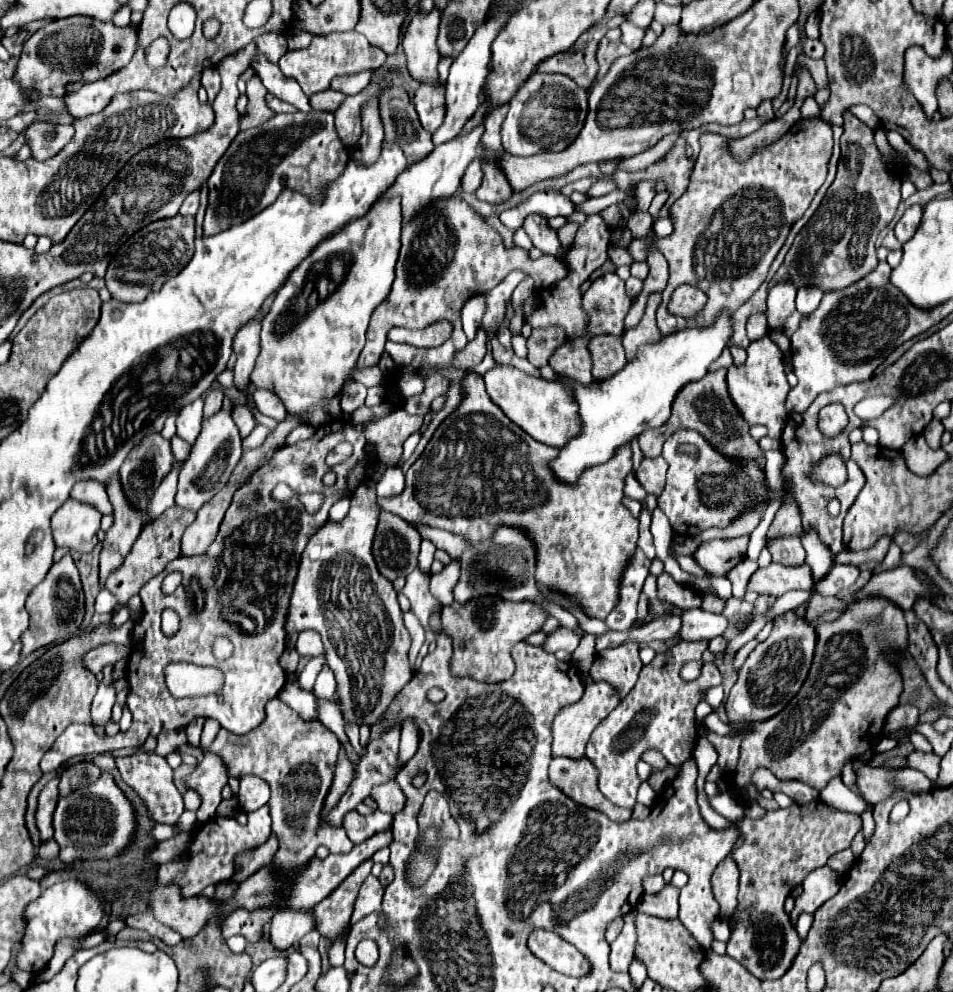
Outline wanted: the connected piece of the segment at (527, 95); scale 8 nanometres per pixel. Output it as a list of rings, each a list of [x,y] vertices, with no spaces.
[[[531,74],[509,102],[509,114],[501,126],[503,148],[515,156],[531,156],[539,152],[561,152],[581,132],[587,116],[589,90],[577,86],[571,78],[551,74]]]

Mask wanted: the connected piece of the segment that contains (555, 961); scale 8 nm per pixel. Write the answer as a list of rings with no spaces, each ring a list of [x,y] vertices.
[[[535,930],[529,936],[529,950],[541,960],[545,960],[553,970],[563,972],[567,976],[581,976],[589,972],[589,962],[581,952],[577,952],[569,942],[565,942],[559,934]]]

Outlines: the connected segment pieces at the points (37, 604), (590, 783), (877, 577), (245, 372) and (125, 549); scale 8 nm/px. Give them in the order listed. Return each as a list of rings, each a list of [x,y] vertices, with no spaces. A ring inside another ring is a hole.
[[[67,554],[59,562],[51,566],[47,572],[45,580],[33,588],[33,592],[27,598],[27,612],[29,612],[29,628],[25,634],[21,634],[21,644],[23,644],[23,656],[31,654],[33,650],[53,644],[53,642],[63,642],[71,638],[73,634],[79,632],[85,608],[83,608],[83,590],[81,590],[81,580],[79,572],[73,564],[73,558]]]
[[[553,758],[549,766],[549,780],[557,786],[565,796],[573,798],[577,804],[585,808],[599,810],[613,820],[629,820],[631,810],[613,806],[597,788],[597,770],[587,760],[571,760],[571,758]]]
[[[899,566],[895,570],[881,570],[881,572],[873,574],[869,584],[853,596],[853,602],[859,602],[861,598],[867,598],[869,594],[889,598],[889,602],[897,604],[897,608],[901,608],[901,610],[909,610],[915,602],[915,596],[919,596],[919,594],[925,594],[931,598],[929,588],[925,588],[915,578],[913,570],[909,566]]]
[[[261,316],[249,320],[233,338],[233,352],[237,354],[237,364],[233,368],[235,372],[235,388],[243,390],[249,384],[249,374],[255,366],[255,360],[259,356],[259,330],[261,330]]]
[[[119,478],[109,480],[107,494],[113,504],[113,526],[105,532],[103,548],[101,548],[101,564],[99,564],[99,582],[101,588],[105,588],[105,580],[113,570],[121,568],[121,562],[133,548],[133,542],[139,538],[139,532],[143,528],[141,514],[133,510],[121,490]]]

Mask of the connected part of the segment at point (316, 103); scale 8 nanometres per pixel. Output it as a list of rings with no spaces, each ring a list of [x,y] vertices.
[[[323,90],[323,92],[317,92],[317,94],[313,94],[309,100],[311,100],[311,106],[315,108],[315,110],[323,110],[323,112],[335,112],[341,104],[343,104],[343,100],[345,100],[347,96],[345,94],[341,94],[341,92],[335,92],[335,90]]]

